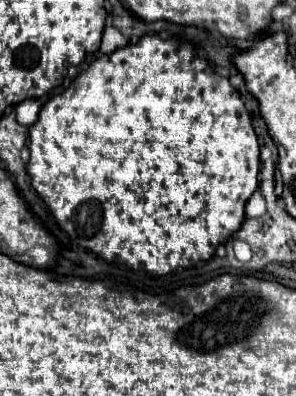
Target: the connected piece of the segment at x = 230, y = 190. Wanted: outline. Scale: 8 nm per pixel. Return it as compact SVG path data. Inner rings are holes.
M143 36L137 44L127 44L111 54L97 56L63 94L53 96L43 104L39 120L29 128L29 152L31 158L27 162L27 172L33 178L33 188L47 202L55 220L73 242L103 256L107 262L121 262L133 270L147 270L157 276L169 274L175 268L189 268L199 260L211 258L215 248L241 228L245 220L245 202L259 188L259 144L245 104L229 80L215 74L207 60L197 54L193 42L181 44L175 38L163 40L159 36Z

